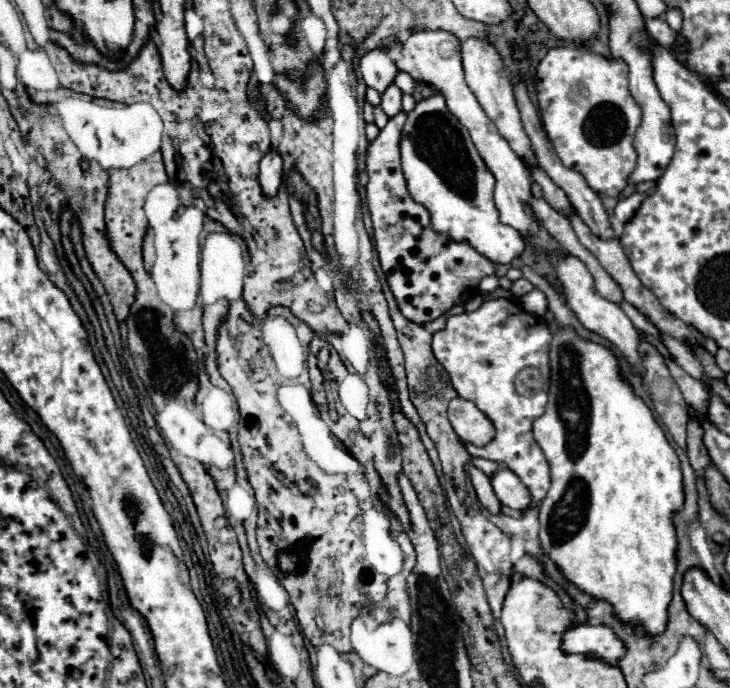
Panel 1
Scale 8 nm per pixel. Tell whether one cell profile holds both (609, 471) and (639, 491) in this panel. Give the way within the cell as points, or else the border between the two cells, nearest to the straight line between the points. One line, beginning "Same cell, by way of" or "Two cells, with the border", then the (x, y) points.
Same cell, by way of (632, 492)

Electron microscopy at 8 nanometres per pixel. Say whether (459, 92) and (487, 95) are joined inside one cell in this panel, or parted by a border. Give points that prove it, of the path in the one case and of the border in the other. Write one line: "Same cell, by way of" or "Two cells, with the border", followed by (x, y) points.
Two cells, with the border (461, 53), (466, 84), (472, 90), (480, 106), (482, 106), (484, 112), (490, 117), (493, 125), (496, 125), (500, 133)

